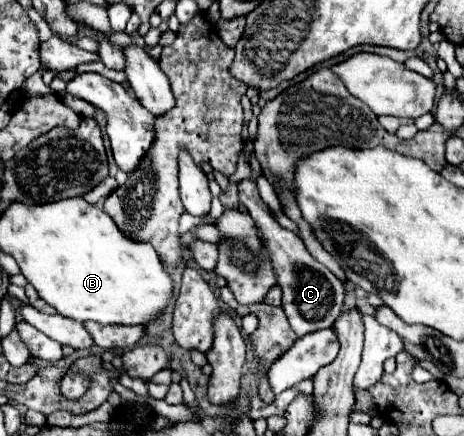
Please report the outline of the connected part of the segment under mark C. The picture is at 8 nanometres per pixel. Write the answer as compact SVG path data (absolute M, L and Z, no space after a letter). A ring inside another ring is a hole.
M244 179L238 183L238 197L240 197L240 203L248 209L250 217L256 221L260 239L270 253L276 283L282 287L282 309L284 309L294 333L298 337L302 337L308 331L332 327L332 323L338 319L340 307L344 303L344 283L306 251L302 239L296 233L284 229L270 215L270 209L260 199L258 187L252 179Z

